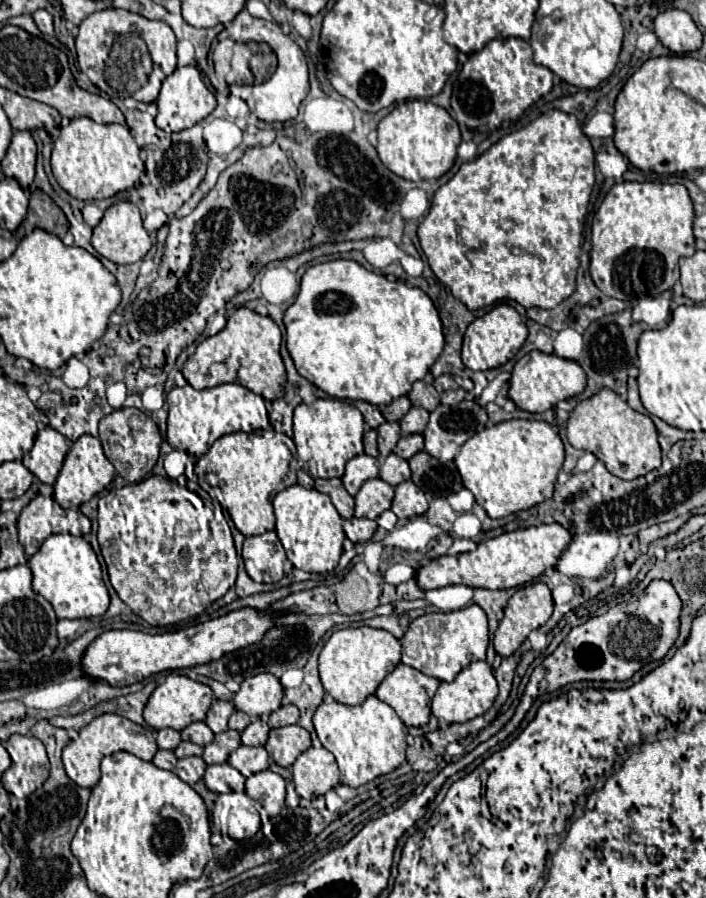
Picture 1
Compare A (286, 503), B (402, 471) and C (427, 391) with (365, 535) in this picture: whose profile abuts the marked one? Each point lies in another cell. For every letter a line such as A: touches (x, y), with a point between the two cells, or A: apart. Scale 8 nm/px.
A: touches (342, 528)
B: apart
C: apart

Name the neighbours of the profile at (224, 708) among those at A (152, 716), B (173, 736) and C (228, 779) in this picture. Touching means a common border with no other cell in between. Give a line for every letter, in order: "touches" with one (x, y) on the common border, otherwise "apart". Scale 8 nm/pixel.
A: touches (208, 709)
B: apart
C: apart

